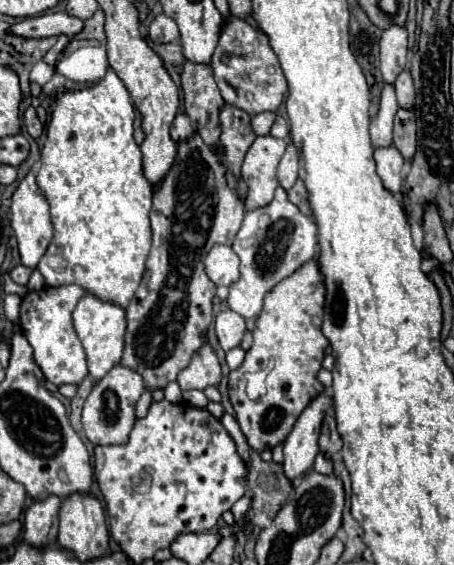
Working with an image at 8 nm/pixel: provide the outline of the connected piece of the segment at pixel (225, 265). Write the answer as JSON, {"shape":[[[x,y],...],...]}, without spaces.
{"shape":[[[214,245],[206,255],[206,273],[216,285],[230,287],[240,277],[238,255],[228,245]]]}

